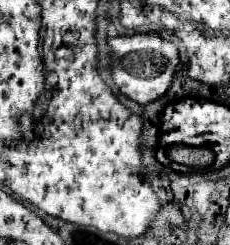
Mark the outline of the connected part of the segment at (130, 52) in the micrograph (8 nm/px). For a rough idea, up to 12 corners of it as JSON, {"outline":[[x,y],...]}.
{"outline":[[109,38],[113,80],[137,104],[169,92],[177,44]]}

